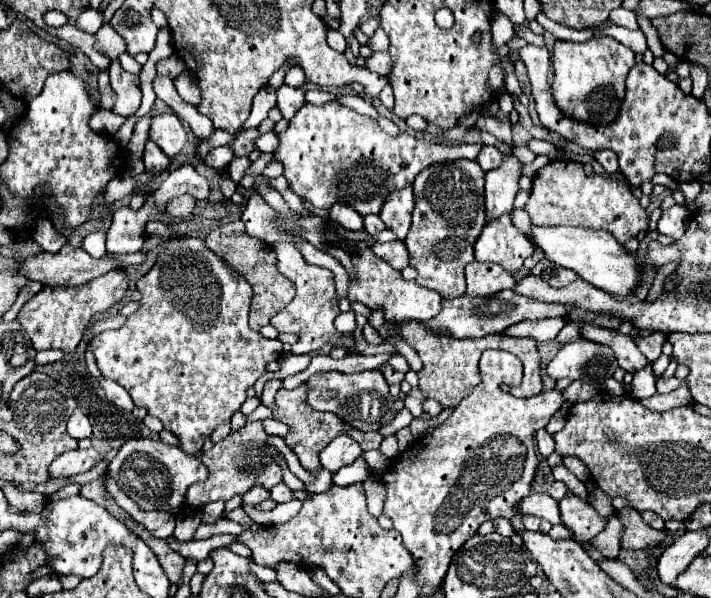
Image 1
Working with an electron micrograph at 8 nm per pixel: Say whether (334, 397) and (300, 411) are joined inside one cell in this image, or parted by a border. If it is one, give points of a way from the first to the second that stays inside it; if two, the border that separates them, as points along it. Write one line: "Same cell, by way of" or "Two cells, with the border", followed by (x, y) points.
Two cells, with the border (306, 384), (307, 403), (313, 409), (320, 412), (334, 413), (352, 428), (366, 432), (378, 432)

